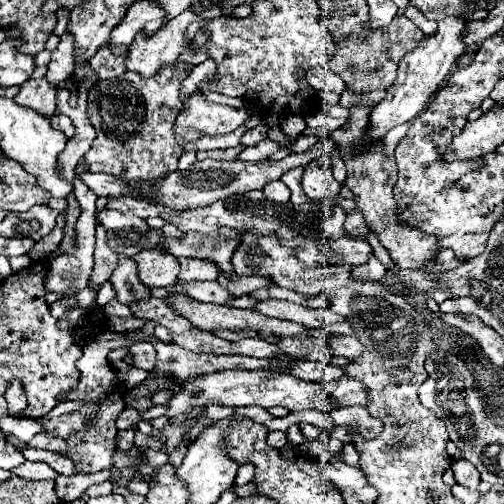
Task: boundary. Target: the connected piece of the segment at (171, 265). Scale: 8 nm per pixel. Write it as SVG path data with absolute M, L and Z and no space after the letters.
M146 249L134 255L138 265L138 279L146 287L170 287L176 283L180 265L178 259L160 251L160 249Z

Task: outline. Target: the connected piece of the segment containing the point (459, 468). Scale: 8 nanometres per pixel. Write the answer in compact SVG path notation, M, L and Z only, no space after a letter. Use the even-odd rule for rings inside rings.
M456 461L452 465L452 469L454 469L454 477L456 477L458 485L468 487L472 491L478 489L478 485L480 485L480 473L476 471L476 467L472 463L468 463L468 461Z

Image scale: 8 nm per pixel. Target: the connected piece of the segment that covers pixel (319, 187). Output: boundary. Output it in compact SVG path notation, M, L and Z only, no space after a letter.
M310 165L302 177L302 189L314 201L334 201L342 185L334 179L332 169Z

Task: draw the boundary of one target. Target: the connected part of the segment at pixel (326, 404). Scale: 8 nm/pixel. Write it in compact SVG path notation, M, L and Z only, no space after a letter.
M218 371L218 373L208 373L204 377L198 377L194 381L184 383L182 391L170 399L168 405L152 405L146 413L138 413L134 409L124 409L122 415L118 417L118 429L128 429L140 419L156 419L156 417L176 417L180 413L190 411L192 407L208 407L208 405L260 405L264 409L280 405L288 411L302 411L302 409L316 409L322 413L332 413L336 411L336 399L332 395L324 395L324 385L322 383L312 383L298 379L290 373L274 375L270 371Z

